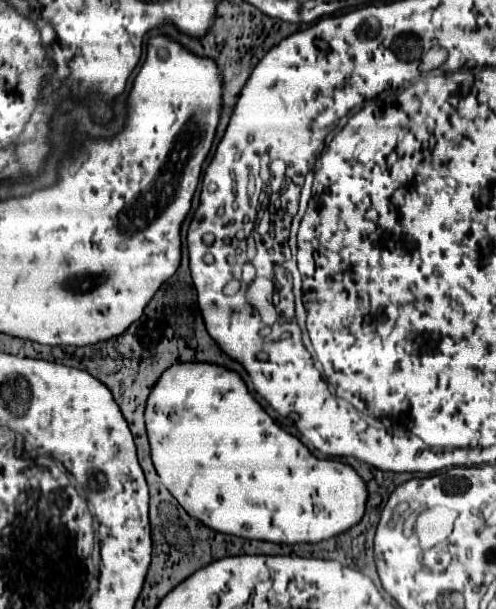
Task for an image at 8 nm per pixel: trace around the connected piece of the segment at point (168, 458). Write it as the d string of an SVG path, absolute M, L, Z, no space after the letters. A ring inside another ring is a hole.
M176 362L152 388L144 410L154 468L192 518L228 536L276 544L316 544L344 534L366 514L368 484L340 460L318 460L296 436L282 430L254 400L236 370L208 362Z

